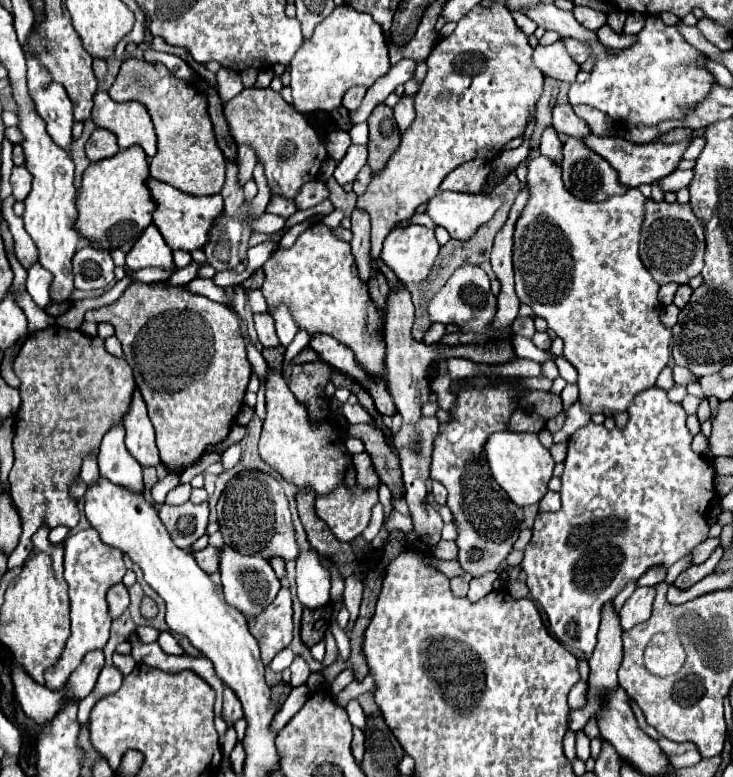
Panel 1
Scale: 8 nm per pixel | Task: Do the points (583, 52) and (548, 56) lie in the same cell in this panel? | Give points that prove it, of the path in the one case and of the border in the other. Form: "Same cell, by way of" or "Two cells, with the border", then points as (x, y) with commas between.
Two cells, with the border (560, 40), (563, 42), (567, 53), (573, 58), (573, 61), (579, 65)

